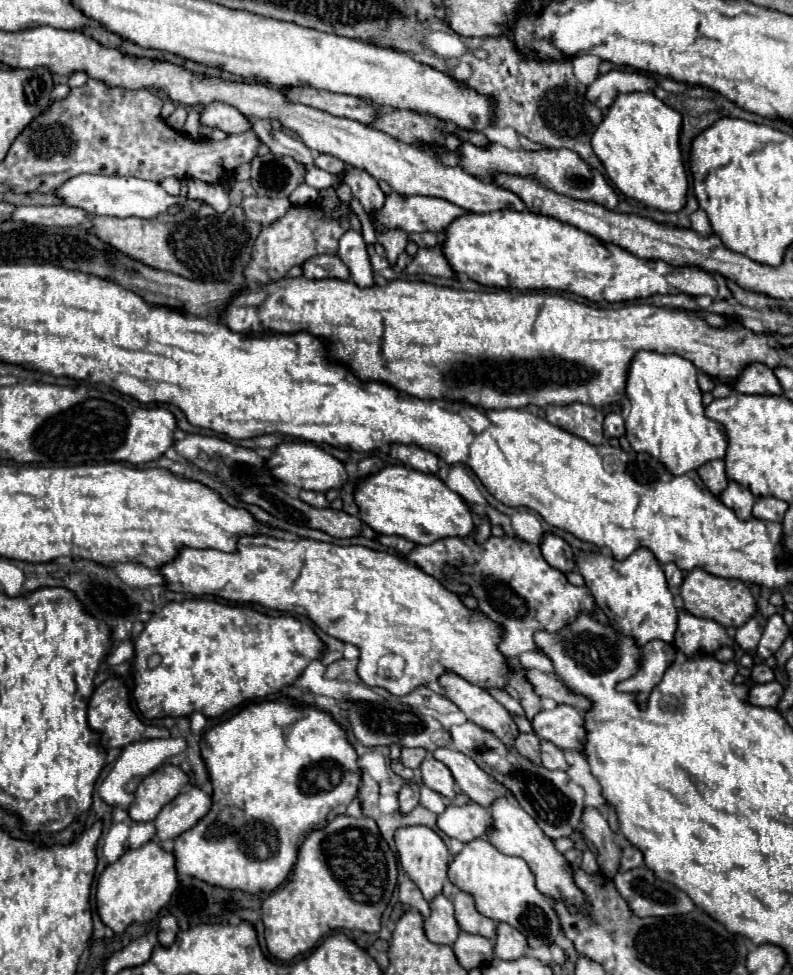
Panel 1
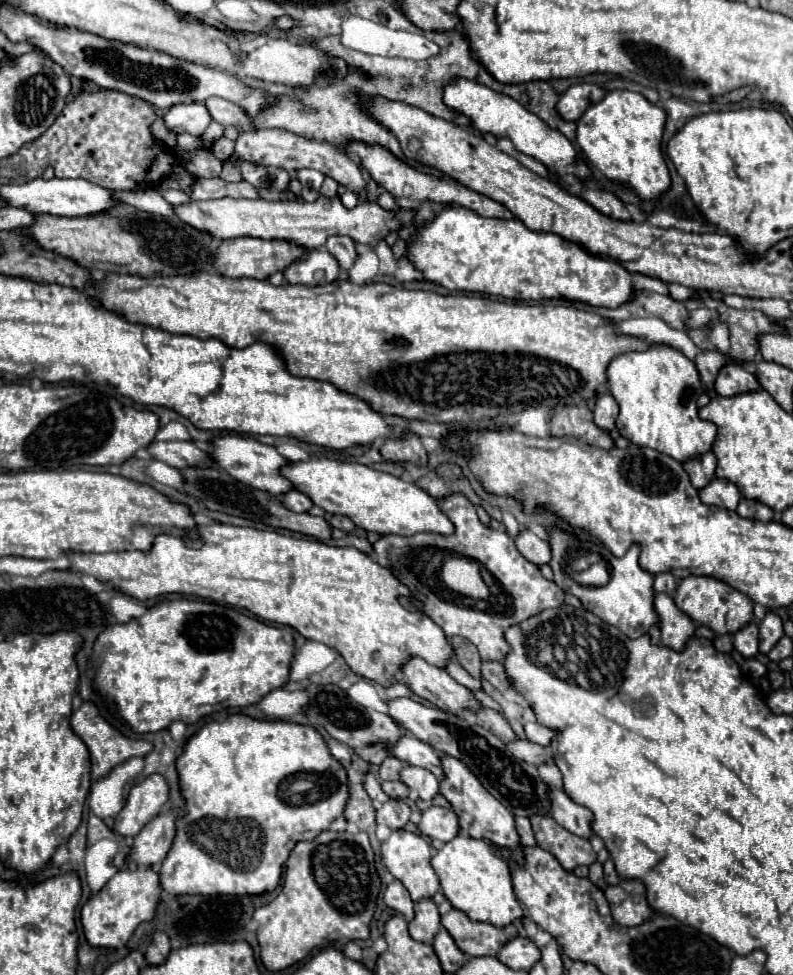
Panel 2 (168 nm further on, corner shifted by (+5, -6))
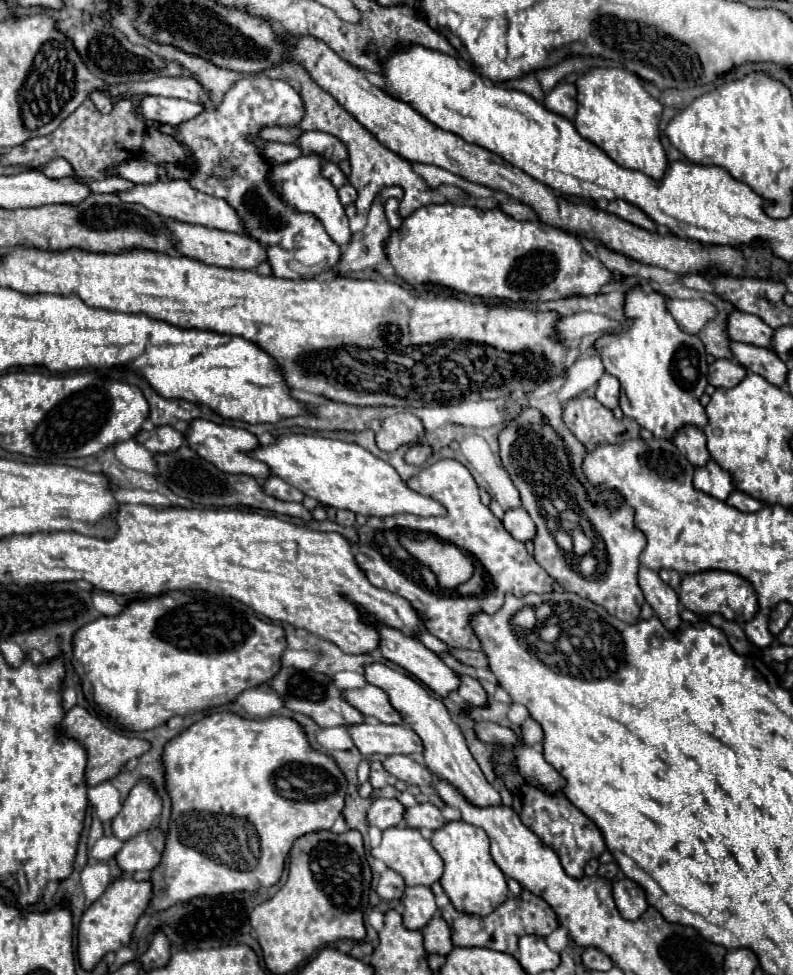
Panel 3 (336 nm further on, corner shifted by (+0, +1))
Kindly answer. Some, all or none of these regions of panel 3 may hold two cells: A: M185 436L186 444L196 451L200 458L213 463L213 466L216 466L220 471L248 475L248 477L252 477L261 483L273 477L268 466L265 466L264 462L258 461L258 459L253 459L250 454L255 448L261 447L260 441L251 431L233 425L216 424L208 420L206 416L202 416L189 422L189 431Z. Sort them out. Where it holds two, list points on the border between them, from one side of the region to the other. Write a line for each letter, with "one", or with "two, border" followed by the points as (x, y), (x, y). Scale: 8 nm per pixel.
A: one

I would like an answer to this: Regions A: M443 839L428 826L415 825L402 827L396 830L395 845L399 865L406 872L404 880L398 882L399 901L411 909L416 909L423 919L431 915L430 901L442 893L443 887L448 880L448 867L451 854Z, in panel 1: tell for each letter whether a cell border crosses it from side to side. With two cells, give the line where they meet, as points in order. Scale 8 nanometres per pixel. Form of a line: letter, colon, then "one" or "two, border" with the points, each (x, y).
A: two, border (406, 878), (408, 877), (413, 882), (429, 903)

